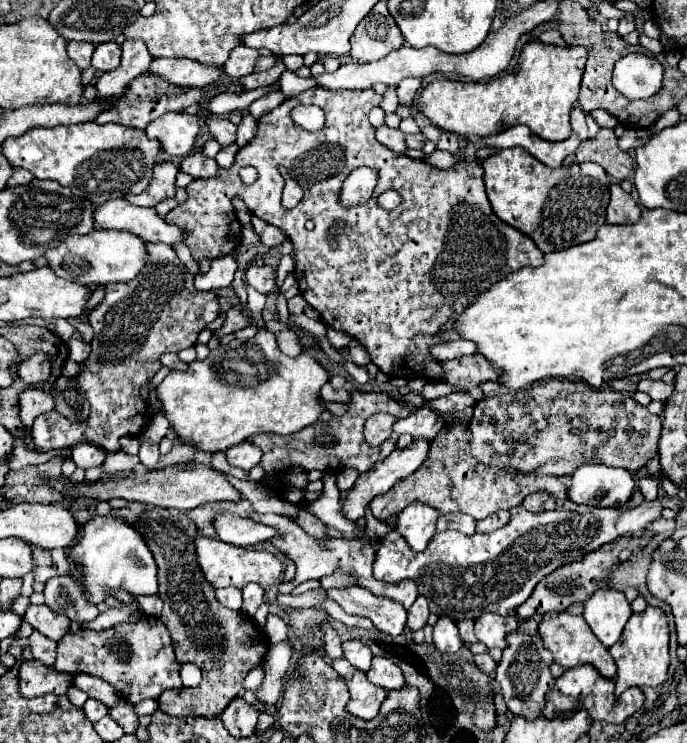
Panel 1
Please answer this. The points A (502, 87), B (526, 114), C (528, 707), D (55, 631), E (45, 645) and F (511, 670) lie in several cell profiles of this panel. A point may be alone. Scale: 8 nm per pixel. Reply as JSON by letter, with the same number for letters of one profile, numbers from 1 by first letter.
{"A":1,"B":1,"C":2,"D":3,"E":4,"F":2}

